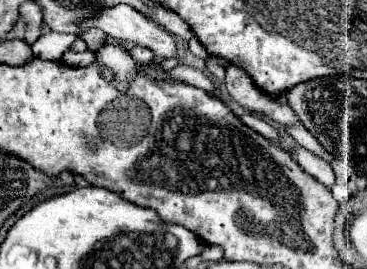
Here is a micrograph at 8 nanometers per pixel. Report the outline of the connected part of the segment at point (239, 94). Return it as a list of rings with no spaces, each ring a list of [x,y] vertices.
[[[230,64],[226,68],[226,88],[228,88],[230,96],[236,102],[240,102],[244,108],[250,108],[252,112],[262,112],[264,116],[272,118],[280,126],[300,122],[288,104],[280,106],[280,104],[272,102],[272,98],[268,94],[264,94],[262,90],[258,90],[258,86],[252,82],[252,78],[238,66]]]

